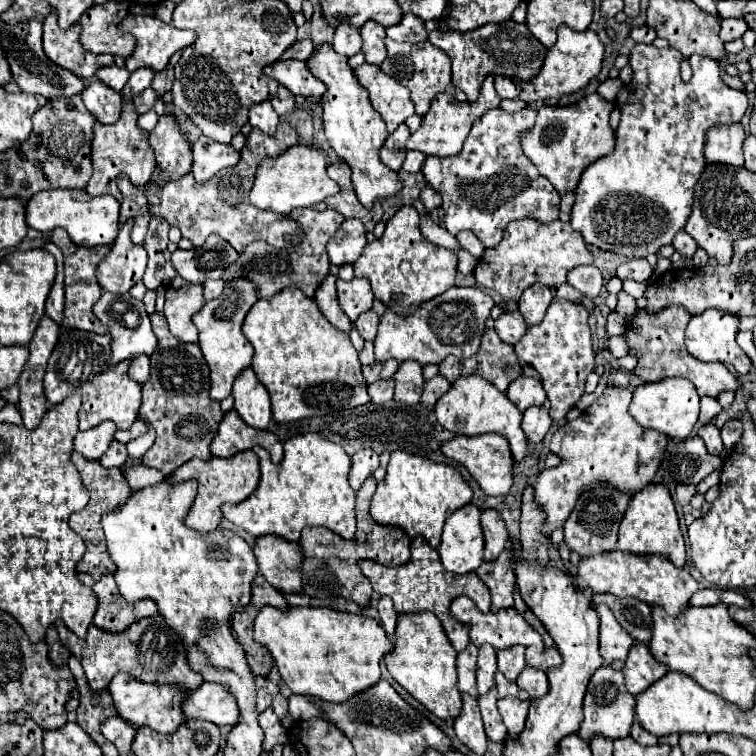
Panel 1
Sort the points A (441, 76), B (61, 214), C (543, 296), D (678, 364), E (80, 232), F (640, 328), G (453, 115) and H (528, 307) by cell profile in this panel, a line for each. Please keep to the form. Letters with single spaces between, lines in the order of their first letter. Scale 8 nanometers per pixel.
A
B E
C H
D F
G

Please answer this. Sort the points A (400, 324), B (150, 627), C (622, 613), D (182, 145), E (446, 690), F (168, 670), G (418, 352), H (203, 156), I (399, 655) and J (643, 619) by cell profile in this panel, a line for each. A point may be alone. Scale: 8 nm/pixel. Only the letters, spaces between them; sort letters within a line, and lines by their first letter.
A G
B F
C J
D
E I
H

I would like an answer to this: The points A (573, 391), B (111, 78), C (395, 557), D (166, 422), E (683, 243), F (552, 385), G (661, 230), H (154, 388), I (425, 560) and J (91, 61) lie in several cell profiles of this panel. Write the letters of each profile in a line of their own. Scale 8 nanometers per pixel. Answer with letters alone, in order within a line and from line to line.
A F
B
C
D H
E
G
I
J

